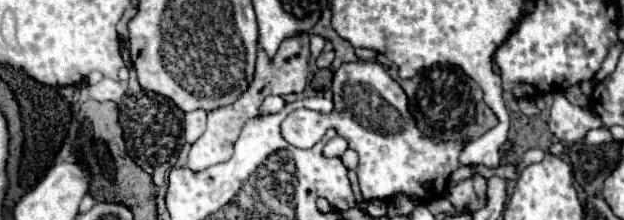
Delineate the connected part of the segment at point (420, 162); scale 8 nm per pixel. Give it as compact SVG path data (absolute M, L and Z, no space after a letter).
M342 63L334 73L332 83L334 111L332 115L318 113L314 123L310 115L300 115L292 111L282 123L282 137L298 147L310 149L318 143L324 133L334 127L352 149L358 151L360 163L356 167L360 179L360 191L366 201L382 199L388 201L398 193L408 193L418 201L430 201L442 197L446 191L446 181L452 171L456 171L458 155L462 151L460 141L434 143L422 139L416 123L408 111L408 99L402 87L382 69L378 63Z

